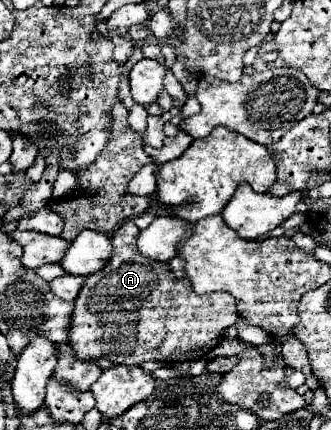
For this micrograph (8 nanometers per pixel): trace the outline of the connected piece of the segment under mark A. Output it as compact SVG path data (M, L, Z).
M129 220L125 222L113 236L115 254L105 264L103 270L87 276L77 300L71 322L69 340L75 348L77 358L81 360L99 360L107 358L115 364L141 364L147 360L155 362L181 362L181 360L199 360L209 350L213 350L225 336L225 330L235 324L237 310L235 300L227 292L211 292L211 294L195 294L187 276L177 278L169 270L169 262L157 262L143 256L137 248L139 228Z

